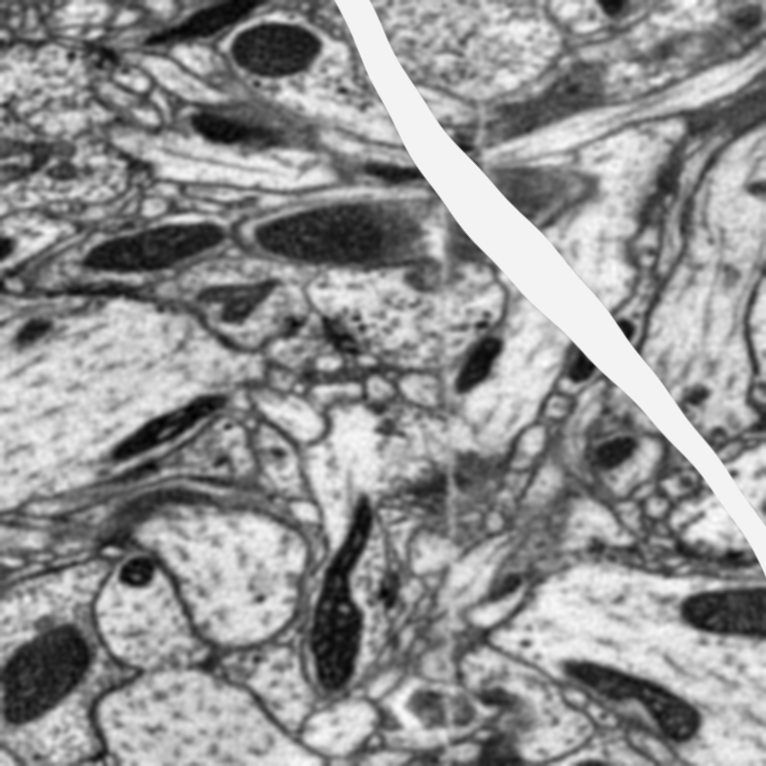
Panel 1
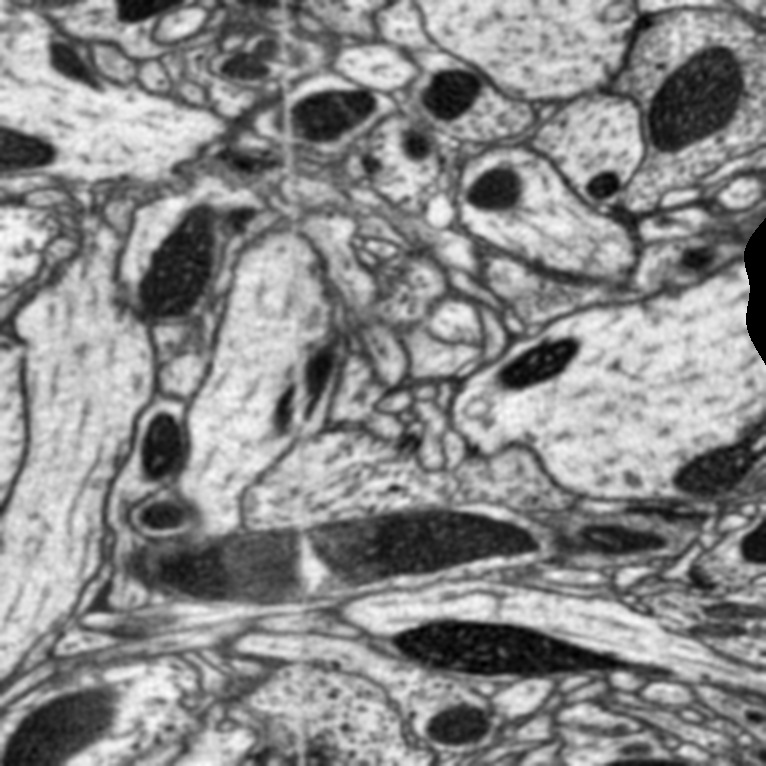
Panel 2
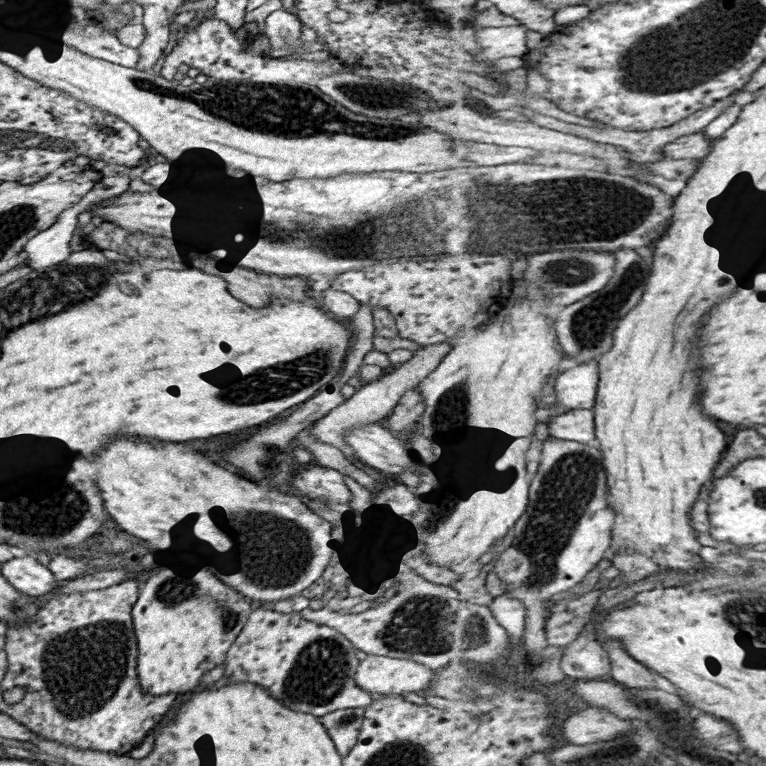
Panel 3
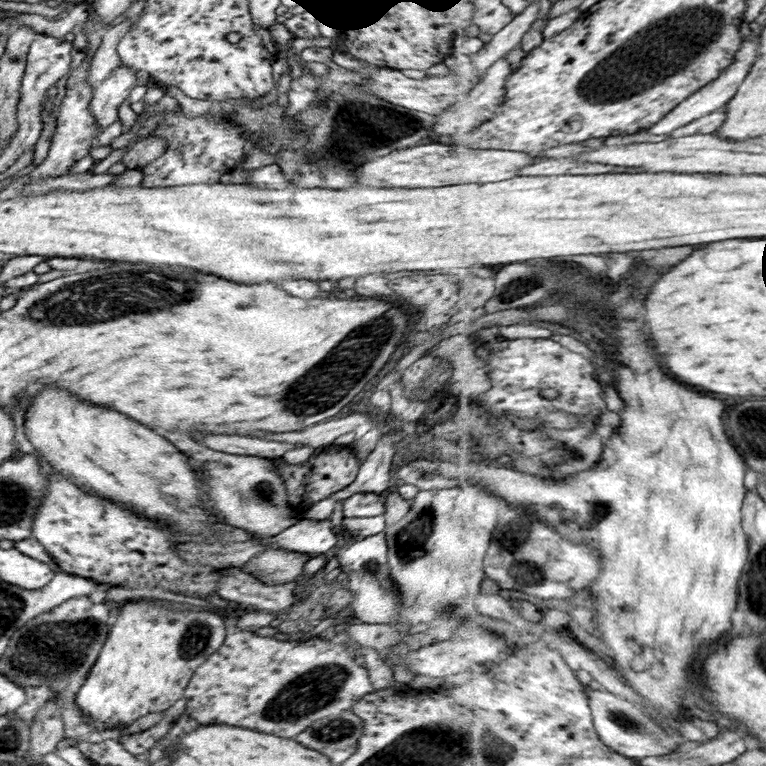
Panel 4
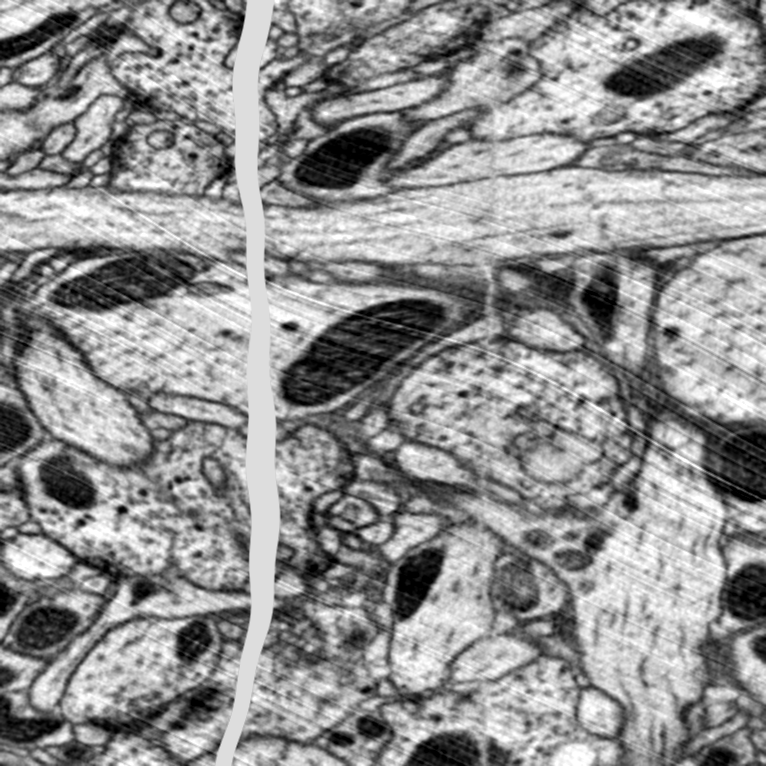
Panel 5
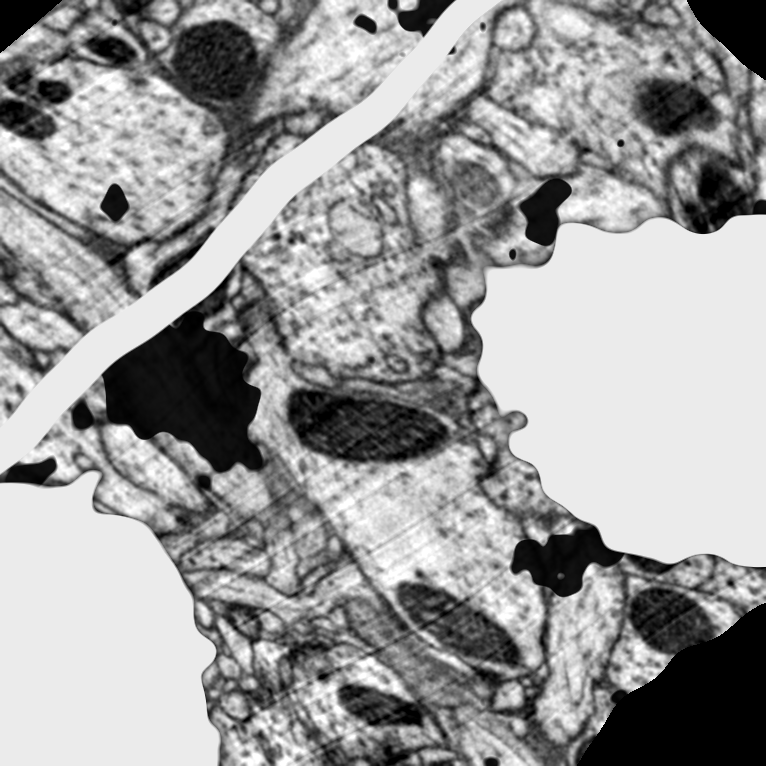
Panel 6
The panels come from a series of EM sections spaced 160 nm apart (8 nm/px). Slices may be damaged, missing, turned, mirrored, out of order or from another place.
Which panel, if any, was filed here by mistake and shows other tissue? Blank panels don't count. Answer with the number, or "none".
none

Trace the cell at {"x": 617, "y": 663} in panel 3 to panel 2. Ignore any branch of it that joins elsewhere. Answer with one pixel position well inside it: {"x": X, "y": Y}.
{"x": 107, "y": 59}

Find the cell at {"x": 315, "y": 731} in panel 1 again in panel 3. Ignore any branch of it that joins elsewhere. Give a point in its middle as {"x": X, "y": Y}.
{"x": 373, "y": 674}

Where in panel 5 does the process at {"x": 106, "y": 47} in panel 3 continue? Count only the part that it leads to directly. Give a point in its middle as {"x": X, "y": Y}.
{"x": 39, "y": 71}

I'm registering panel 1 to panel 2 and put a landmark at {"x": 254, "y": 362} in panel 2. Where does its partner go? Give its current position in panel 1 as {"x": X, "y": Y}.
{"x": 490, "y": 424}

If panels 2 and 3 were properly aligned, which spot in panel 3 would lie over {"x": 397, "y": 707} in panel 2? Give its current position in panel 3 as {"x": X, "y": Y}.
{"x": 341, "y": 55}

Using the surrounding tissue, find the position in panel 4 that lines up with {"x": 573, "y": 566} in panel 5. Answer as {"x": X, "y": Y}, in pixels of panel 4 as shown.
{"x": 571, "y": 542}

